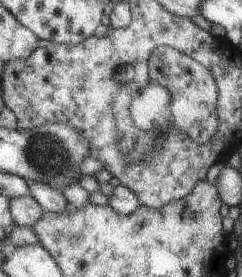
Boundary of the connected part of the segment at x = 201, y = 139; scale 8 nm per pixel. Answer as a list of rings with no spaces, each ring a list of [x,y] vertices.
[[[157,46],[149,57],[149,78],[155,78],[157,84],[169,90],[171,100],[167,109],[168,114],[173,114],[173,116],[168,115],[168,119],[172,120],[181,132],[188,134],[199,146],[207,144],[219,128],[216,108],[218,86],[211,71],[176,48]]]

